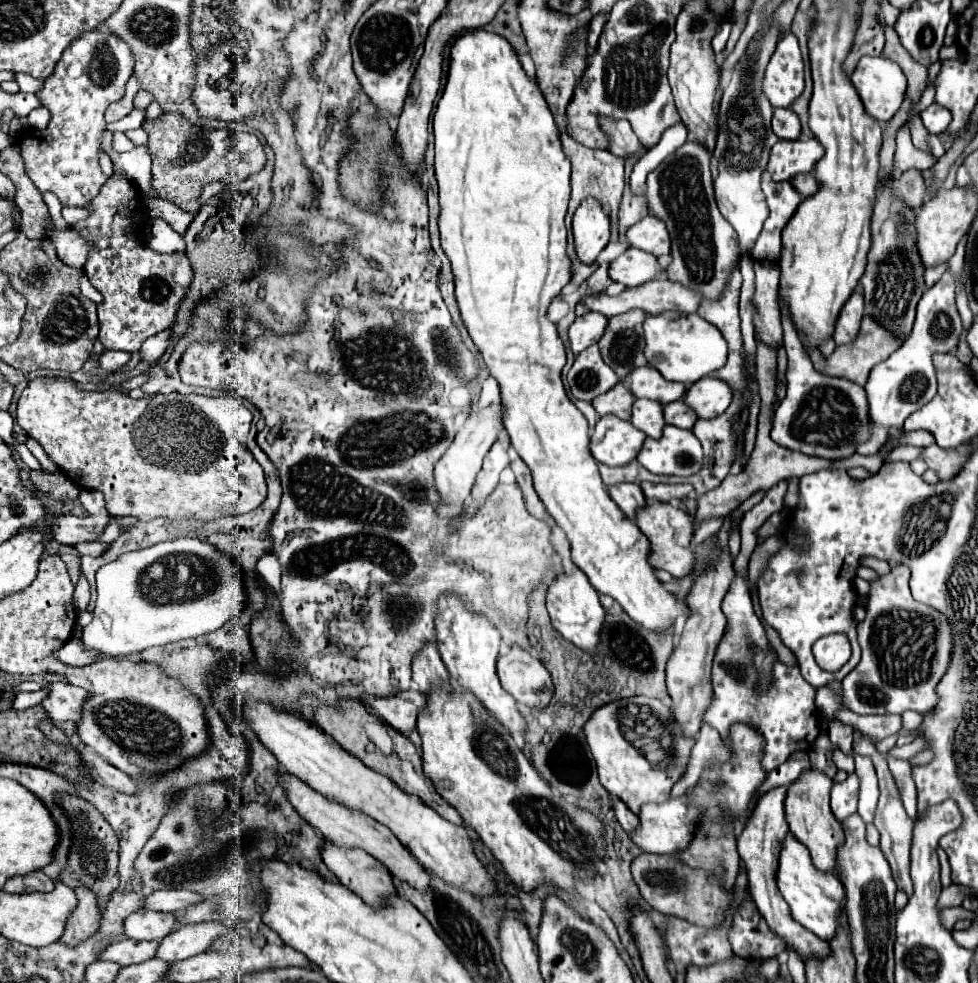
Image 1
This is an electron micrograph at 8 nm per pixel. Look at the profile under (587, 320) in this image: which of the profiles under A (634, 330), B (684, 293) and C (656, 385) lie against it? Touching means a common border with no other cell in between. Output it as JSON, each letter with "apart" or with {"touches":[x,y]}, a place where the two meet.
{"A":{"touches":[604,330]},"B":{"touches":[599,312]},"C":"apart"}

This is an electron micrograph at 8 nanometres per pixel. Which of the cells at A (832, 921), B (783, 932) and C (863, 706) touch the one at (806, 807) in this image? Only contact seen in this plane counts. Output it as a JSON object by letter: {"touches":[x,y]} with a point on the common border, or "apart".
{"A":{"touches":[809,854]},"B":{"touches":[784,810]},"C":"apart"}

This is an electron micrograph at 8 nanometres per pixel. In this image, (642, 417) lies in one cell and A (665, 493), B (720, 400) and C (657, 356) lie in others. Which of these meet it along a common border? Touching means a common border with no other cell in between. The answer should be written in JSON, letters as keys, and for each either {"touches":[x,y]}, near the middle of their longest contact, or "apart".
{"A":"apart","B":"apart","C":"apart"}

